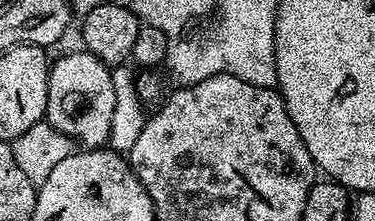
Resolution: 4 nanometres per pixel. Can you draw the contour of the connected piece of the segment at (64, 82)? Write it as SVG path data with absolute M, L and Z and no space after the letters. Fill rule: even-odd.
M77 48L74 54L65 54L49 67L47 108L44 121L53 125L74 143L85 148L101 148L109 142L111 116L115 112L115 84L110 67L94 54Z

